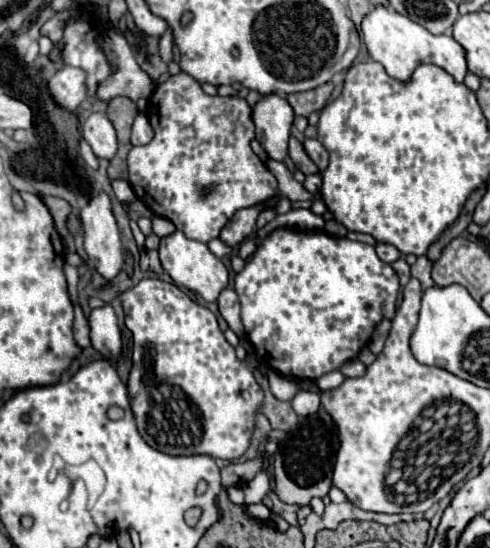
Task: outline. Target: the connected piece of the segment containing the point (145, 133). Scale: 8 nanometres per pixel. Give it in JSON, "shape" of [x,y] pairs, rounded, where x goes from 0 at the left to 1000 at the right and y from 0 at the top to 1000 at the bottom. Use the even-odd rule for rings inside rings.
{"shape":[[[282,208],[273,217],[271,239],[267,239],[267,261],[300,265],[308,254],[312,254],[312,232],[296,208]]]}

